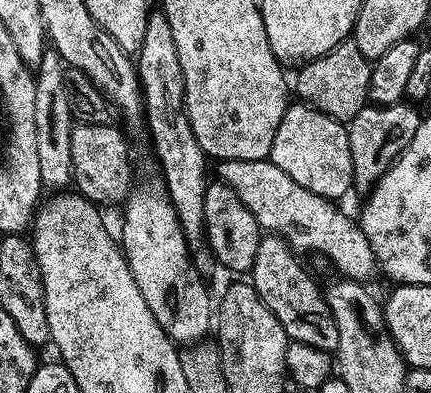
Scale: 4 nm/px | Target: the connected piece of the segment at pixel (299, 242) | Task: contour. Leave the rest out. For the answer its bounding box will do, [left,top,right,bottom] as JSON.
[216,159,378,283]

